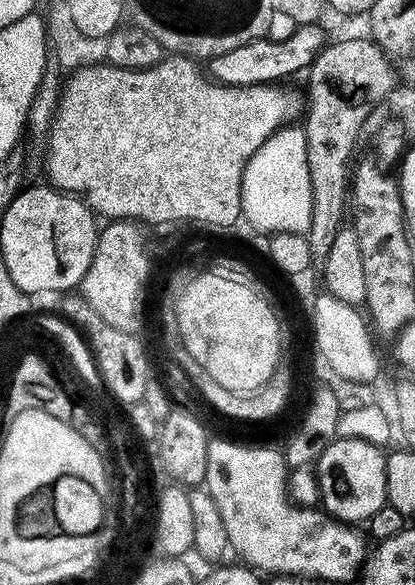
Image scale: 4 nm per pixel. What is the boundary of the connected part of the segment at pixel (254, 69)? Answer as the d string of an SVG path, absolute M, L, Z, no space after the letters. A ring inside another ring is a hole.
M301 24L290 32L286 38L266 36L255 38L239 44L239 48L231 48L231 52L223 52L223 56L208 59L207 74L214 82L222 86L268 86L281 84L284 78L292 74L308 71L313 61L321 55L327 45L325 34L317 24Z

